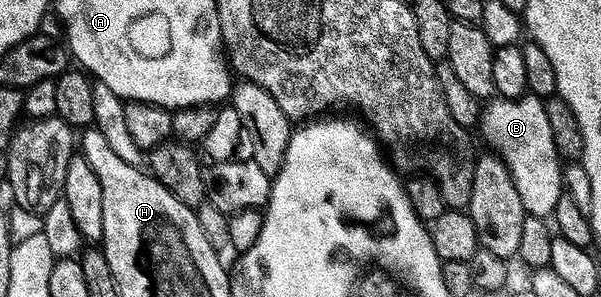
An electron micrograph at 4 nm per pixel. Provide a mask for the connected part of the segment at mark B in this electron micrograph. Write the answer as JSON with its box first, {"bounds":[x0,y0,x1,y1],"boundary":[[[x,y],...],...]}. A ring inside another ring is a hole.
{"bounds":[481,95,564,218],"boundary":[[[533,95],[522,97],[519,101],[491,100],[482,114],[481,129],[483,139],[508,167],[520,191],[520,199],[524,199],[527,214],[553,218],[556,203],[560,203],[564,192],[564,161],[558,155],[552,123],[548,123],[546,101]]]}

